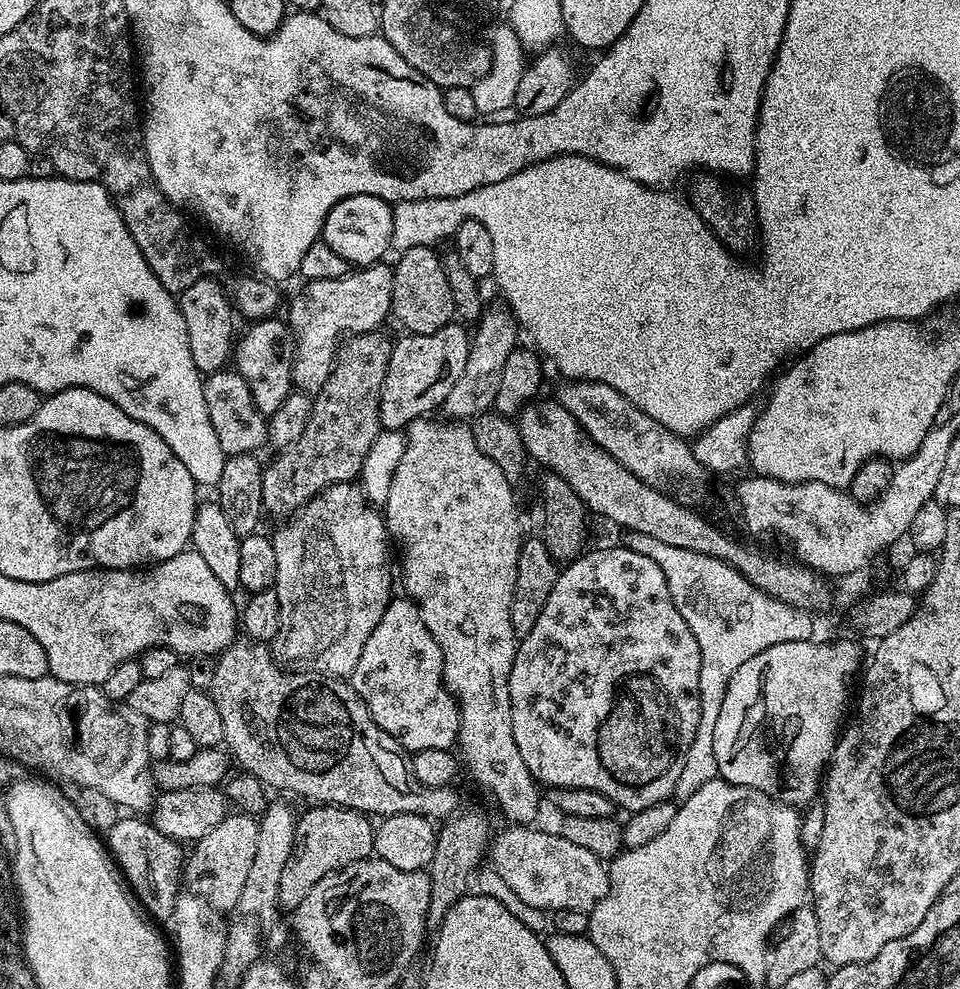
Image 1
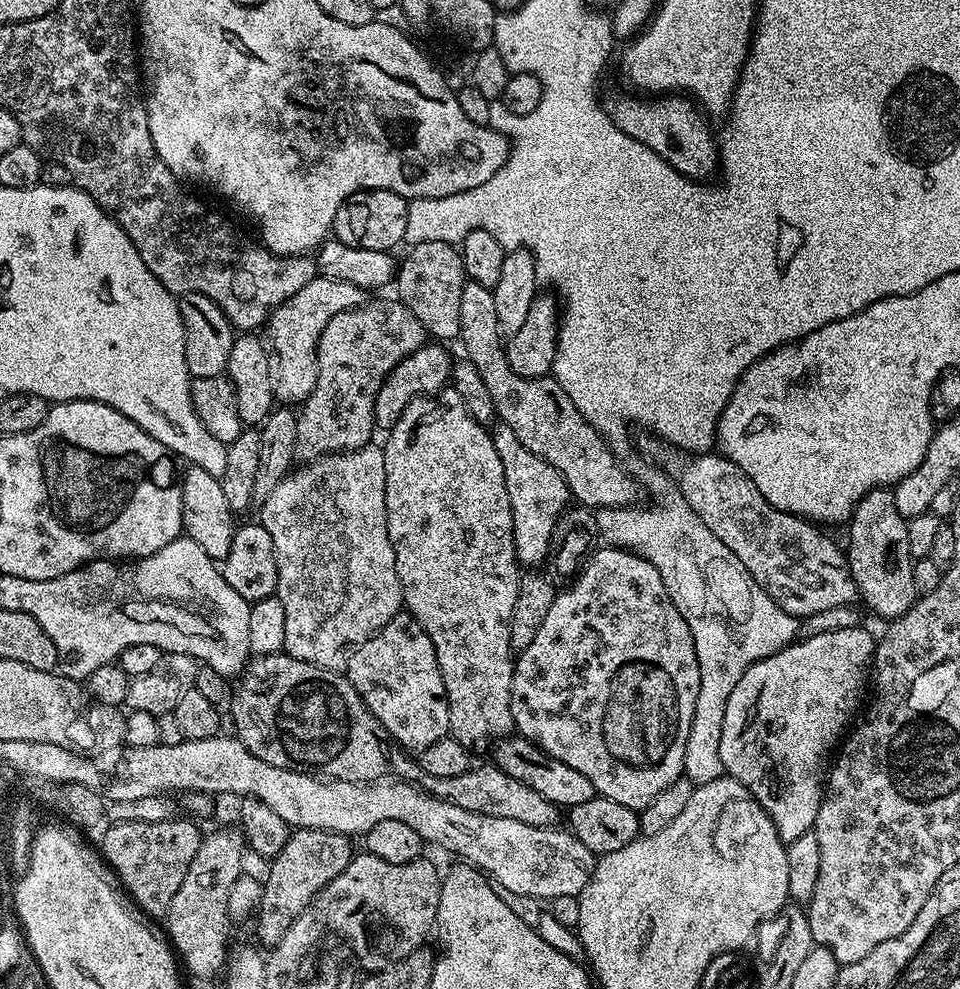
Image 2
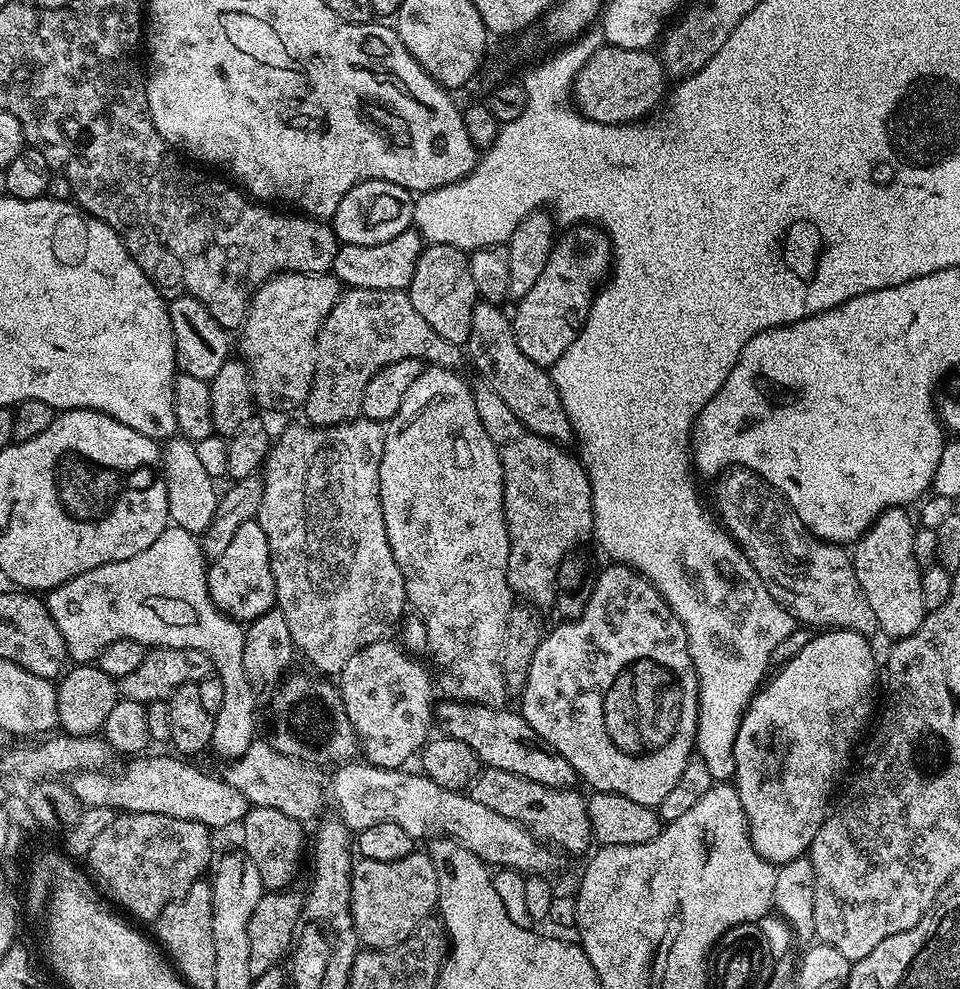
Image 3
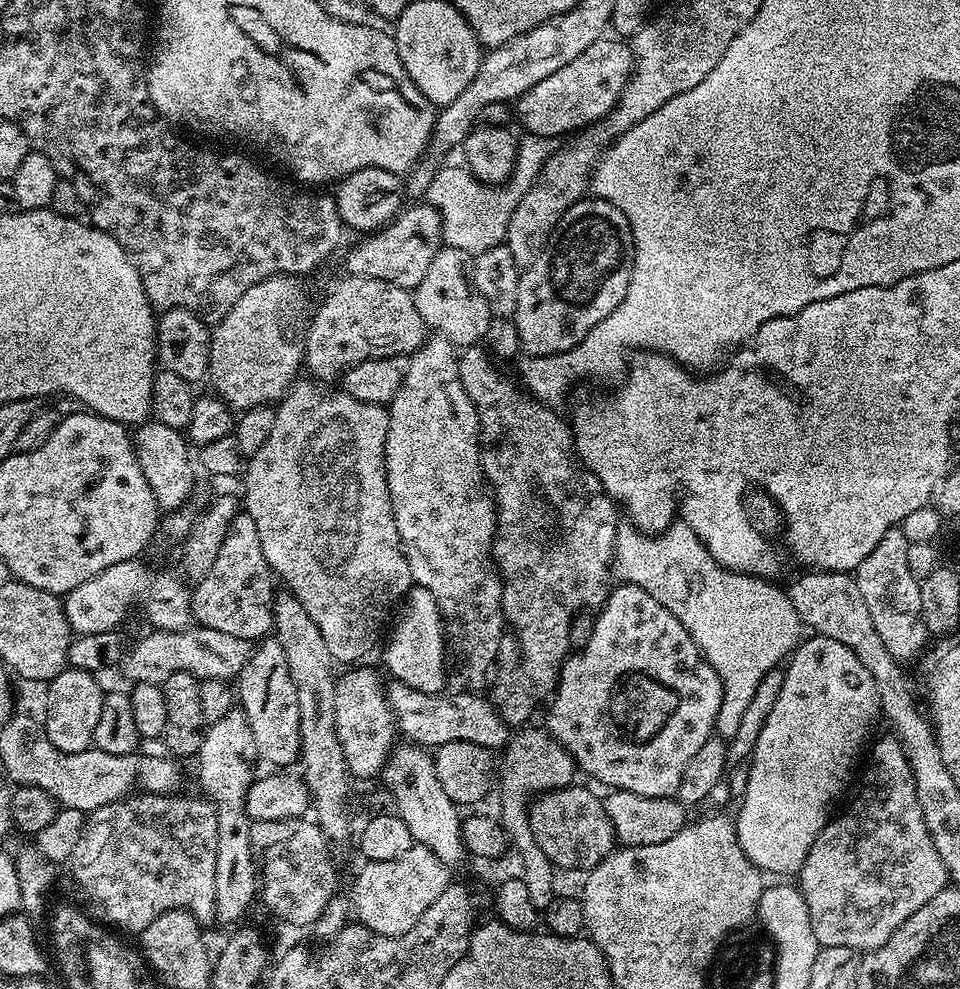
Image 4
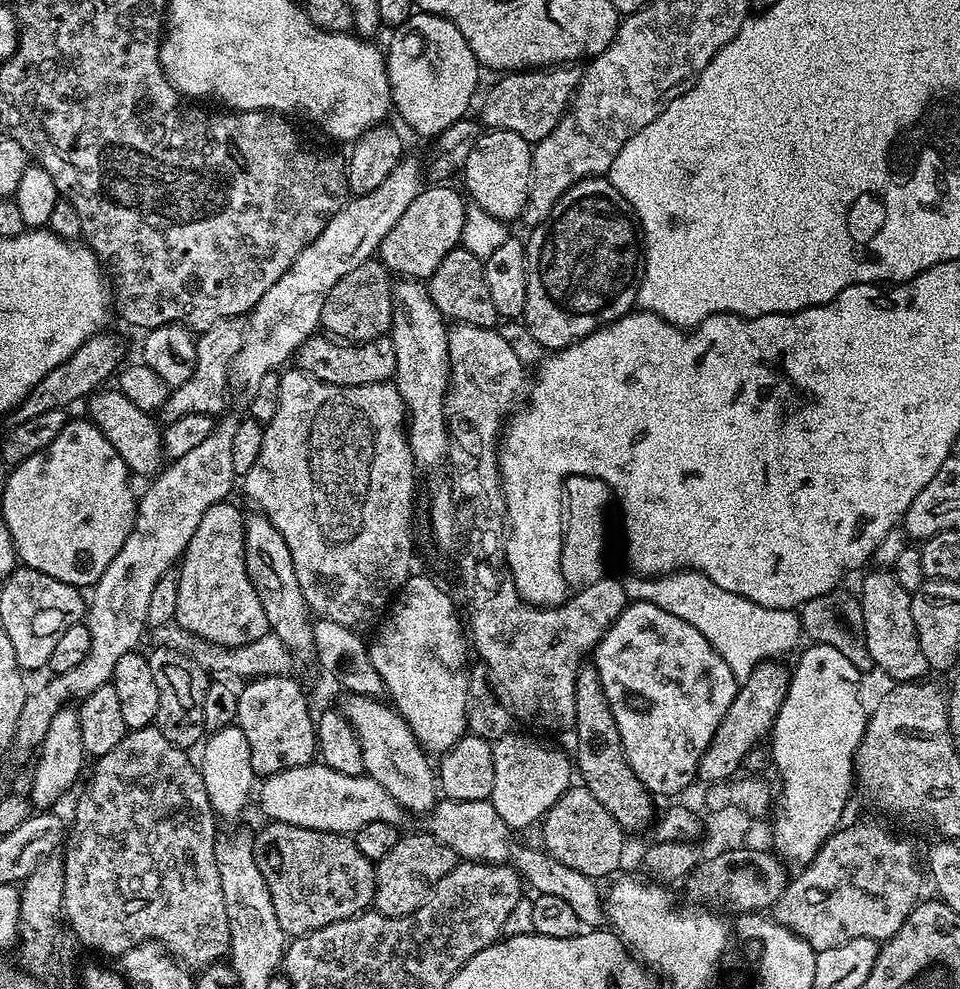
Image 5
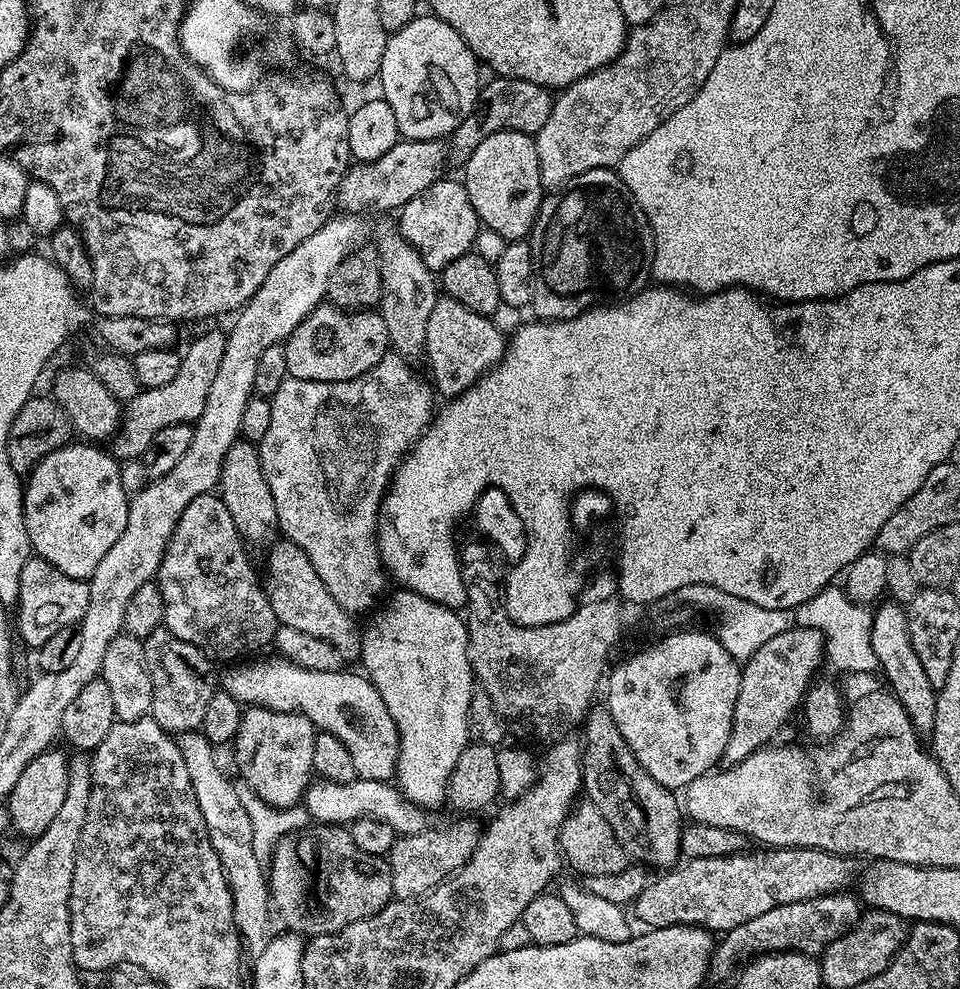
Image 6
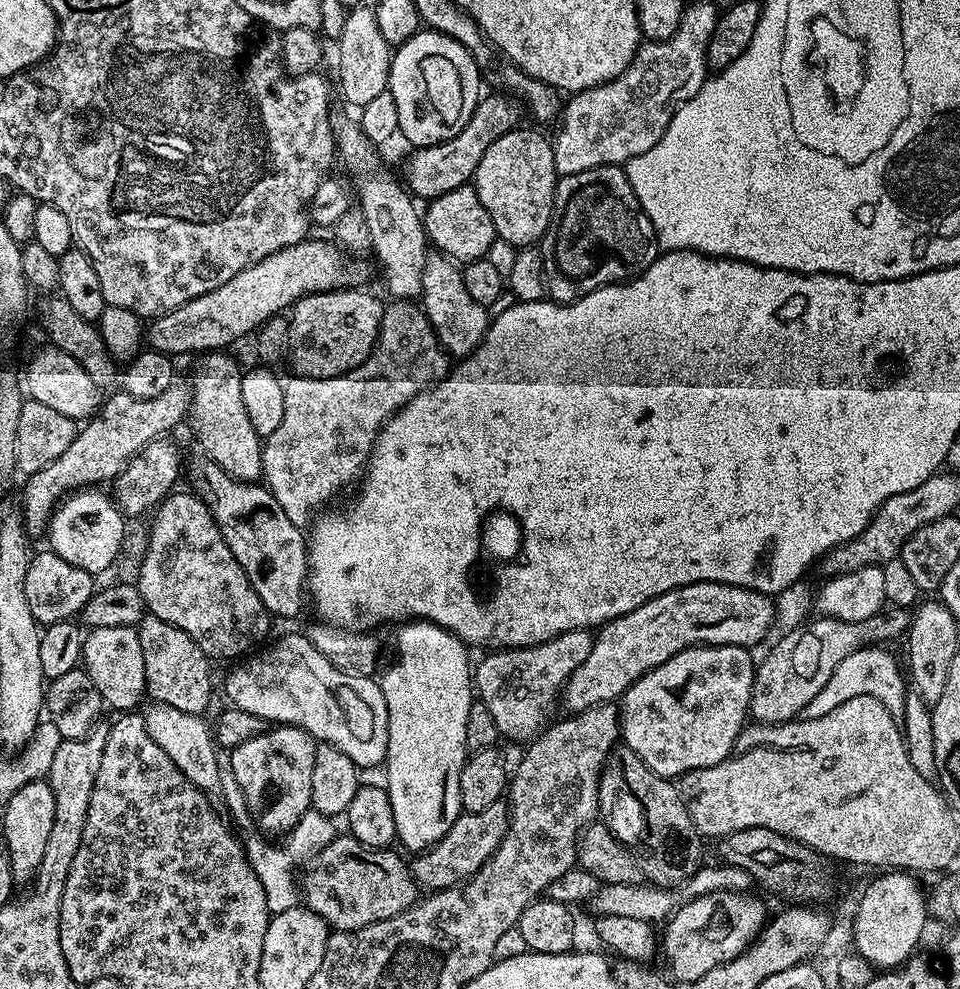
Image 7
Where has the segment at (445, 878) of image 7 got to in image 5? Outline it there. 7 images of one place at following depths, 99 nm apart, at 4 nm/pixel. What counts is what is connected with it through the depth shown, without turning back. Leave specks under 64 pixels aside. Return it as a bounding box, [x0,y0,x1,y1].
[375,830,458,916]

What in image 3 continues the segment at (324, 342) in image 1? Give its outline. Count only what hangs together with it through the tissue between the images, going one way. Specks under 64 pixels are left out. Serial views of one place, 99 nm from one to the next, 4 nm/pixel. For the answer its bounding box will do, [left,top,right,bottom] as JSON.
[238,272,341,412]

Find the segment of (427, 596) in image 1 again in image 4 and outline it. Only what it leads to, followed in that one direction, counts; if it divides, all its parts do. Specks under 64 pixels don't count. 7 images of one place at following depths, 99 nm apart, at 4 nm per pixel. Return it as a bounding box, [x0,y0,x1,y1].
[384,335,506,690]

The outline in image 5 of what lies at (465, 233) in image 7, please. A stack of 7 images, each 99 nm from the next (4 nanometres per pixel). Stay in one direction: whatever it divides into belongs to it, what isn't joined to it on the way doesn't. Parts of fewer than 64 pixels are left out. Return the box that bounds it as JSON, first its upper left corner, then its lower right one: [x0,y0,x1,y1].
[378,186,469,281]

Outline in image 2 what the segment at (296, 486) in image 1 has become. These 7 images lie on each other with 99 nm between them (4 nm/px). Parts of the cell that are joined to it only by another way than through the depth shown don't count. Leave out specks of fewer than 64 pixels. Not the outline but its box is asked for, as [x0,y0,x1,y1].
[296,299,426,462]

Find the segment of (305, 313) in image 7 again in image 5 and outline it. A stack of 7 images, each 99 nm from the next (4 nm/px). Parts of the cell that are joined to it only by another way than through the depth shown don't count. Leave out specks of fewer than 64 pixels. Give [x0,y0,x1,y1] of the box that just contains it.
[294,334,396,388]

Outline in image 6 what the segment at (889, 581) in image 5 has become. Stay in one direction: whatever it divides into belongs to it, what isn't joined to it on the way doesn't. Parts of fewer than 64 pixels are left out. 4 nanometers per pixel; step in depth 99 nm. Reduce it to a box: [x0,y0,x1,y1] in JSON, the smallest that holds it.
[870,602,938,734]

